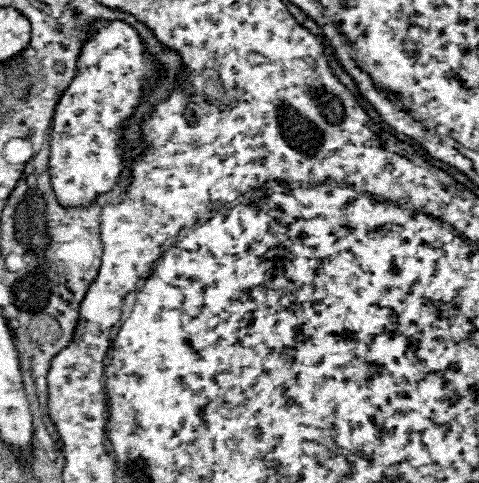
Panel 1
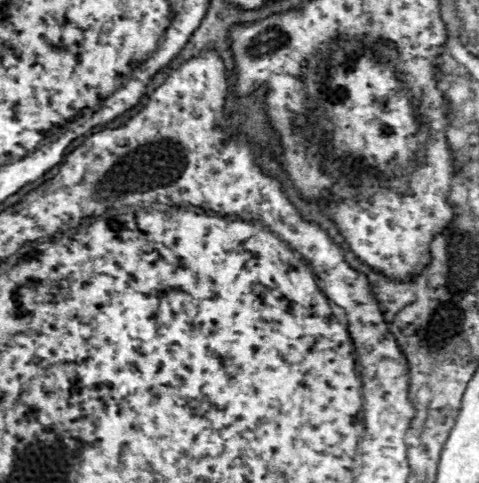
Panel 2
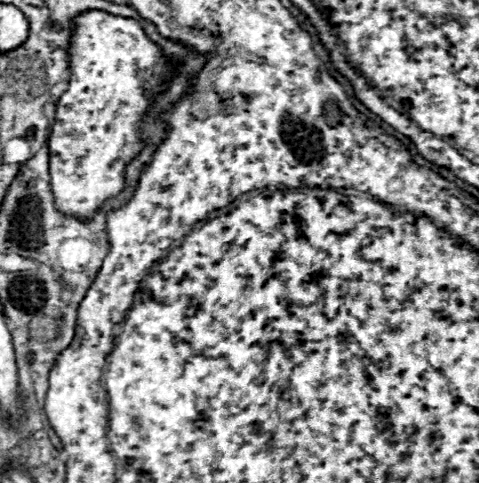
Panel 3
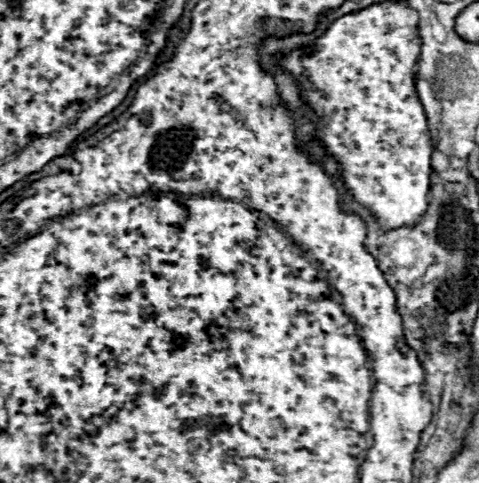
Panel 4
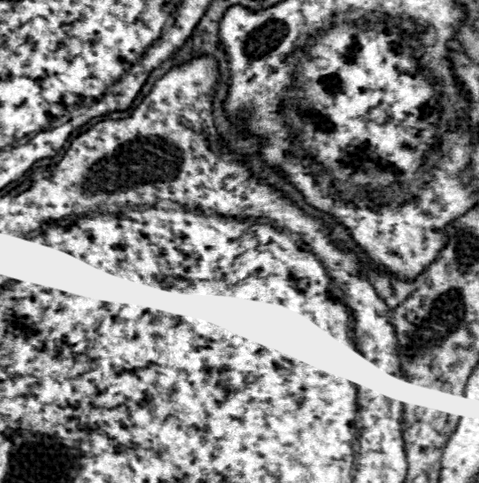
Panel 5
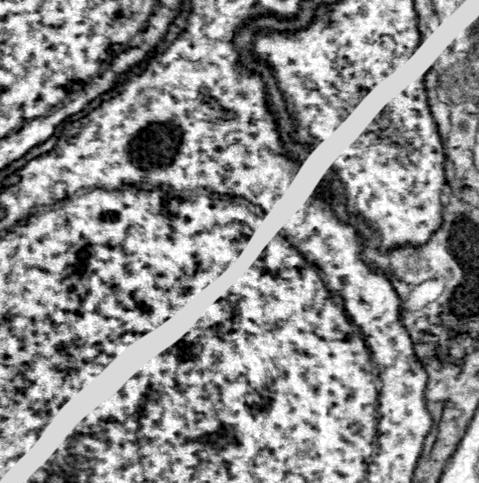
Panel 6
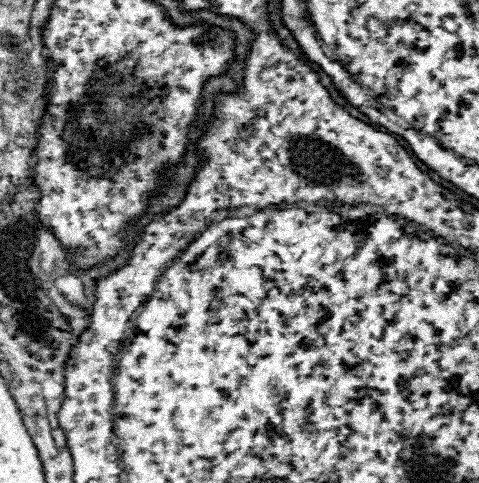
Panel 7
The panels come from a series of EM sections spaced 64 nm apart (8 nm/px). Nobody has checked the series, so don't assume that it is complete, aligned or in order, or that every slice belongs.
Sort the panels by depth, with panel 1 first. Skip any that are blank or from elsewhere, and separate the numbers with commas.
1, 3, 4, 6, 7, 2, 5

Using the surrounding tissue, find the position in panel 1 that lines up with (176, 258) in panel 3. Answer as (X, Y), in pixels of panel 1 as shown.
(176, 258)

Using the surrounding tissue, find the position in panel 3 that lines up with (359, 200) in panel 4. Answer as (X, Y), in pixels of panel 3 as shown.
(119, 200)

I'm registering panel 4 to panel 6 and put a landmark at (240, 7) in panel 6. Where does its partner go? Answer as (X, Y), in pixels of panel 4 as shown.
(247, 13)

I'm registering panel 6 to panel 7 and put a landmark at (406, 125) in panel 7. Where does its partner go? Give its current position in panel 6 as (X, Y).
(56, 109)

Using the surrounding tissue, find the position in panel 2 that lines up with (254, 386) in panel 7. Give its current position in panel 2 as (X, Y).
(224, 386)

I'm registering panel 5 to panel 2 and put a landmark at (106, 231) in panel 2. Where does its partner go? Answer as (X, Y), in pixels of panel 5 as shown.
(109, 220)

